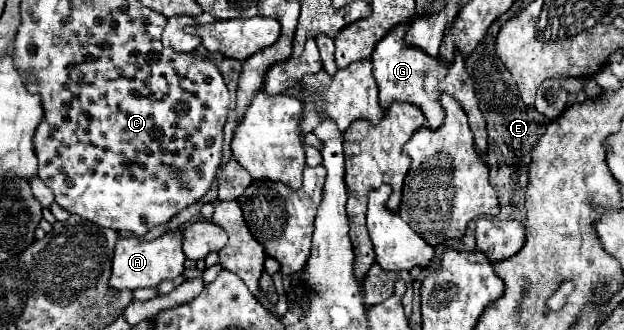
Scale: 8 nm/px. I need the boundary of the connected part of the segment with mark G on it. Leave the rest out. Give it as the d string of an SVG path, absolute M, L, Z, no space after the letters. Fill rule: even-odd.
M409 21L407 23L399 23L395 25L377 45L375 51L371 55L373 61L373 73L379 85L379 103L383 109L387 109L391 105L391 101L407 101L413 103L417 107L421 107L421 111L427 117L427 127L437 129L443 121L443 109L437 101L439 93L449 93L451 97L455 97L461 107L465 109L467 117L469 117L469 127L475 135L475 147L479 147L479 151L483 151L483 155L487 153L487 131L485 131L485 119L479 111L479 103L475 97L474 82L470 75L467 75L465 69L464 57L455 51L455 59L451 63L443 63L439 57L431 57L425 55L413 47L405 45L405 33L409 29ZM377 65L379 65L379 75L377 75Z

